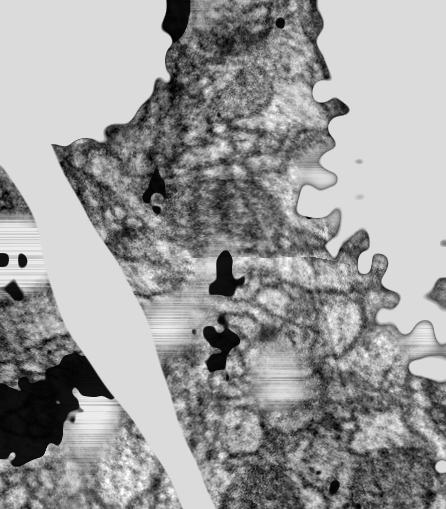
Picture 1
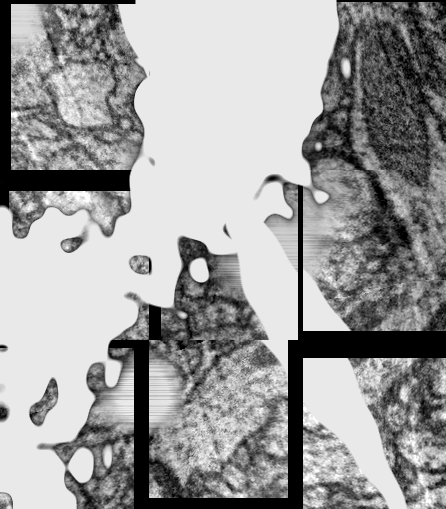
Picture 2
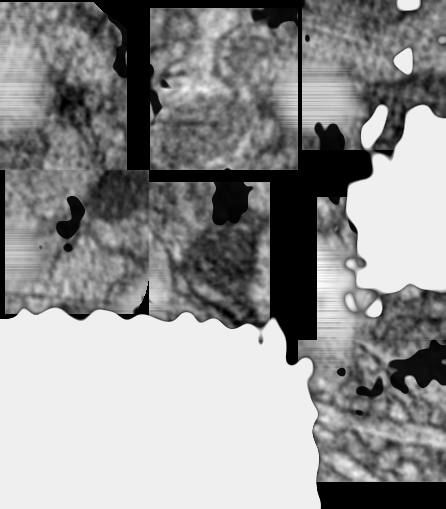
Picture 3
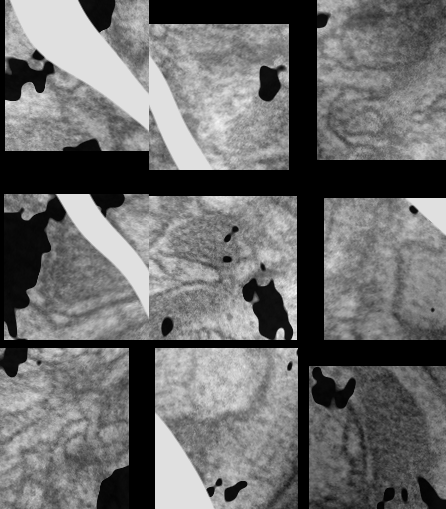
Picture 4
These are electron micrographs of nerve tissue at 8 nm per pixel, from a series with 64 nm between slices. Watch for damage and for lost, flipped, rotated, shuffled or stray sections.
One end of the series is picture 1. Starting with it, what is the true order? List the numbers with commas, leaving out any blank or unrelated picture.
1, 4, 3, 2

